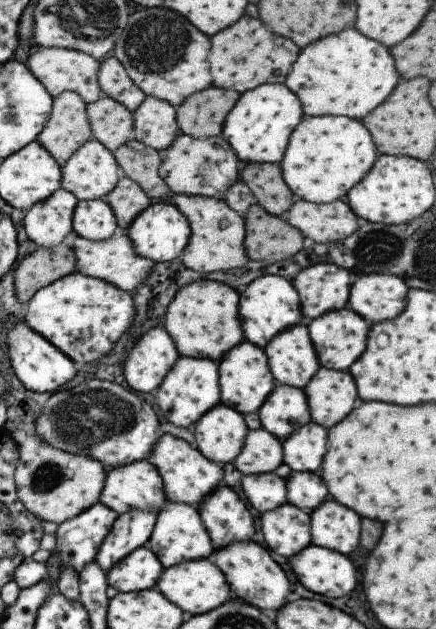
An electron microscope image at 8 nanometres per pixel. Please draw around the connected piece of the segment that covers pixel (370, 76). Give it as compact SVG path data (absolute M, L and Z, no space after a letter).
M354 28L324 36L308 44L308 48L302 48L284 80L284 85L302 102L306 115L344 116L360 121L392 94L396 84L398 74L388 47L366 38Z

